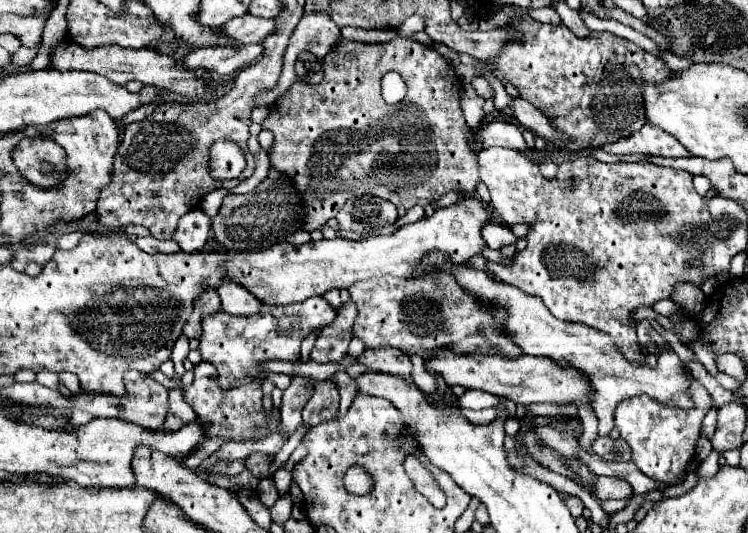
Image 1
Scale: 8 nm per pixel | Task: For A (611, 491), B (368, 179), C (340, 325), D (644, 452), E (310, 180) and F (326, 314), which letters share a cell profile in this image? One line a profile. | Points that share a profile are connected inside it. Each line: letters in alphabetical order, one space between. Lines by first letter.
A
B E
C
D
F

